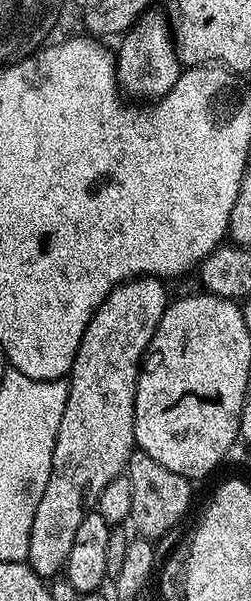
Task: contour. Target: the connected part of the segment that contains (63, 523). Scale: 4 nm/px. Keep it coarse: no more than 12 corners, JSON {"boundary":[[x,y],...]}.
{"boundary":[[145,276],[80,340],[28,565],[76,528],[135,453],[134,392],[168,305]]}

